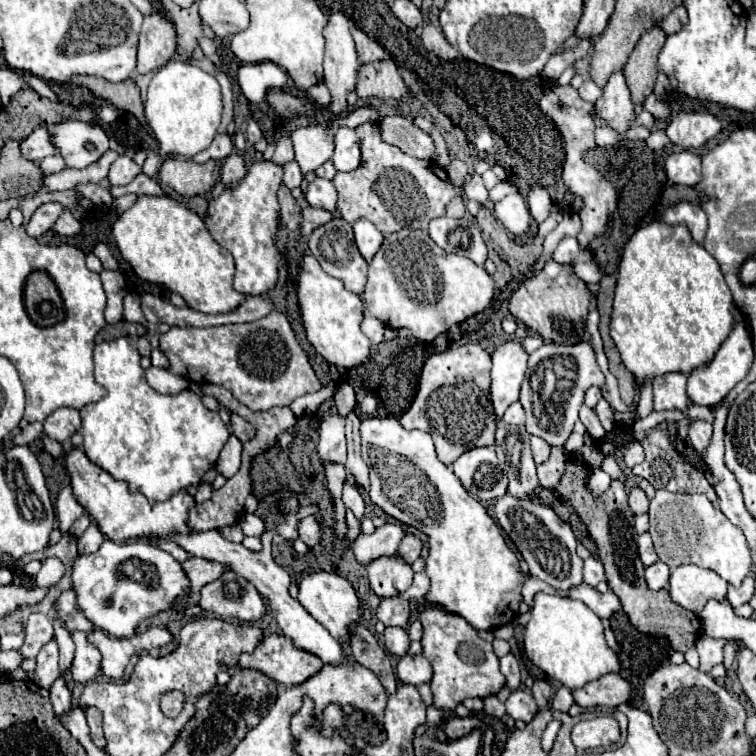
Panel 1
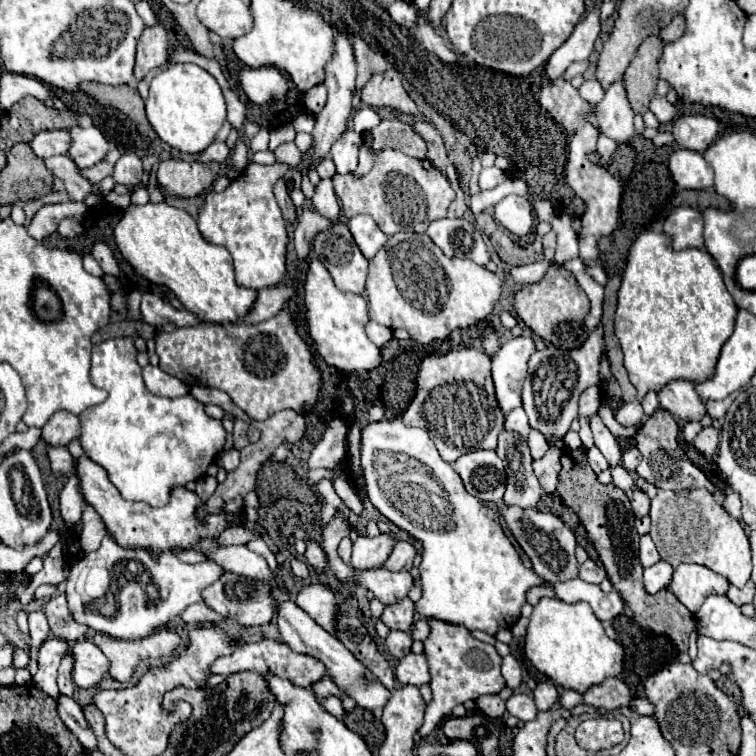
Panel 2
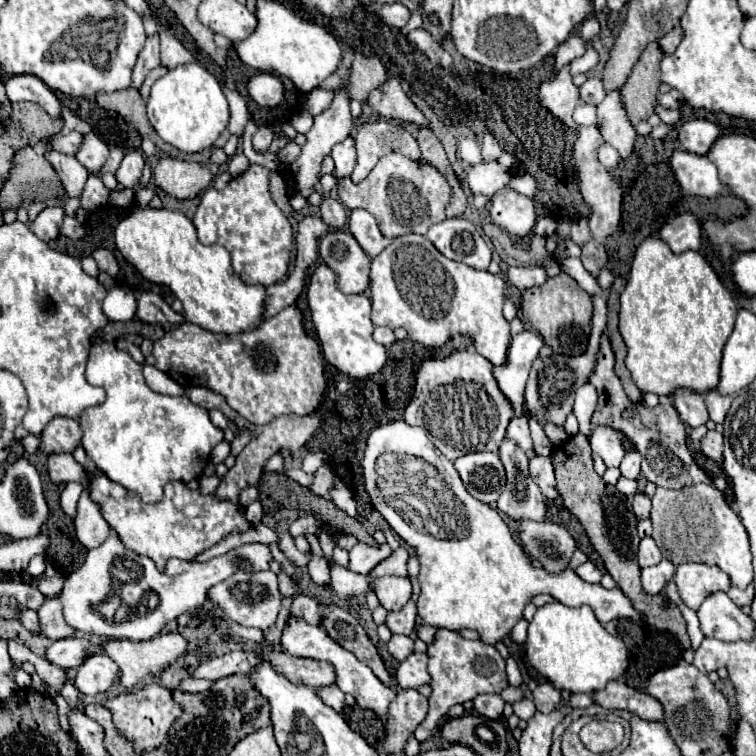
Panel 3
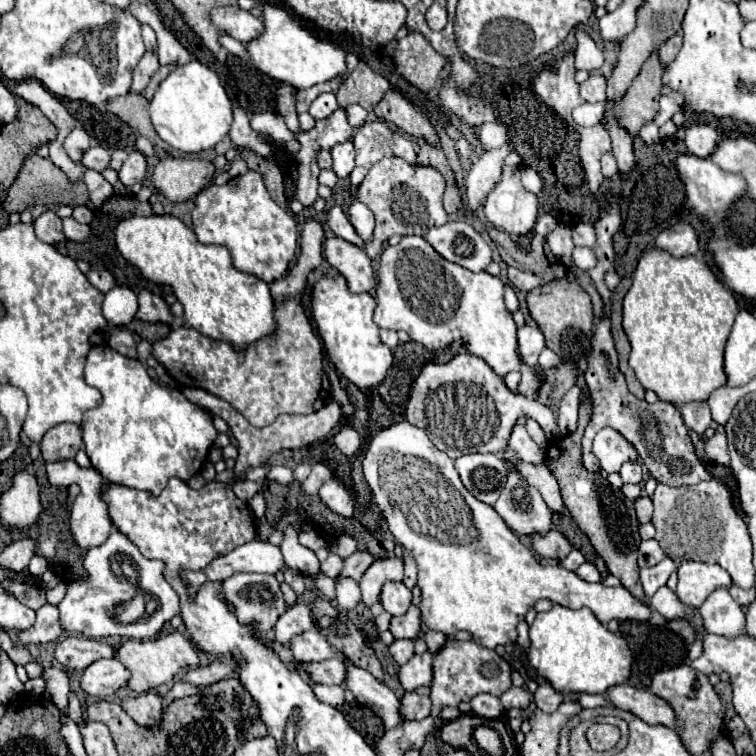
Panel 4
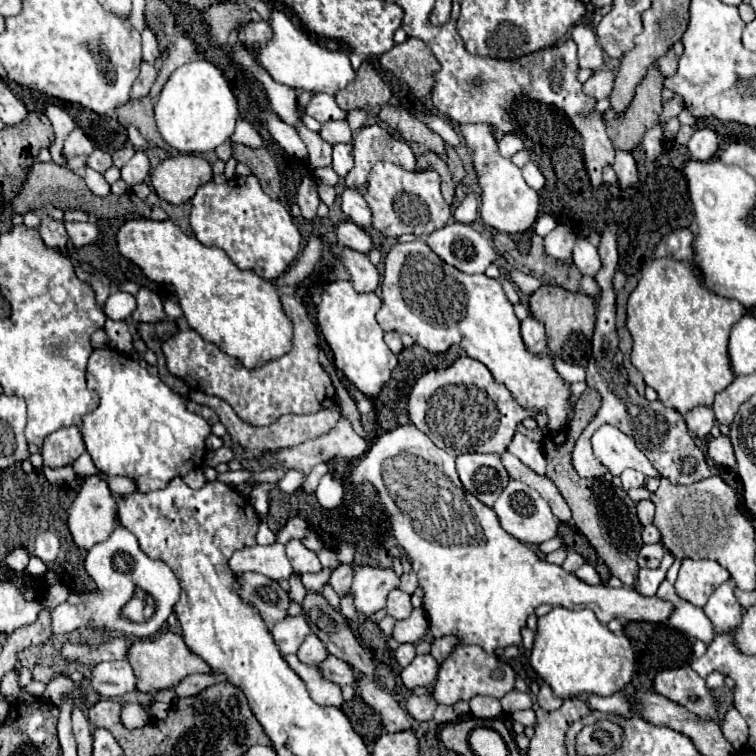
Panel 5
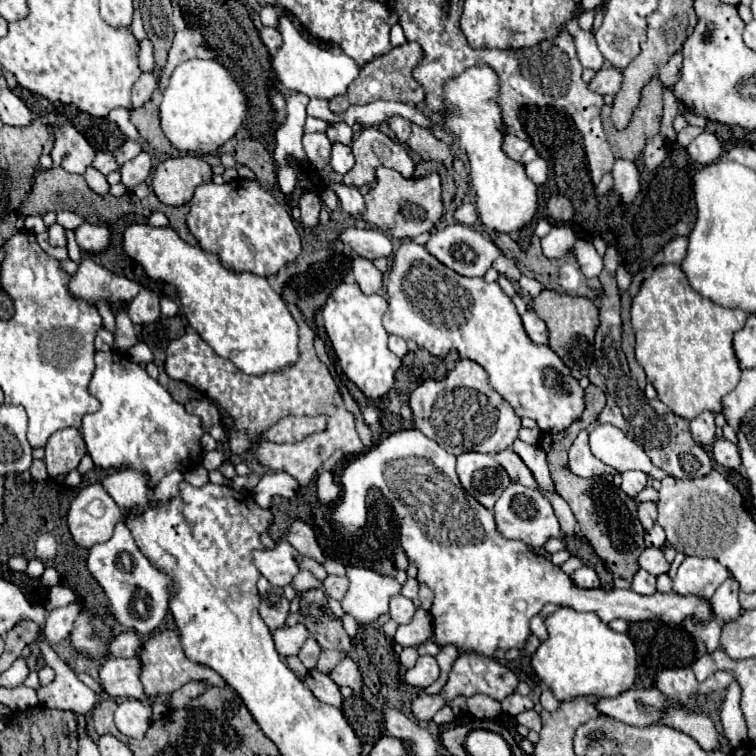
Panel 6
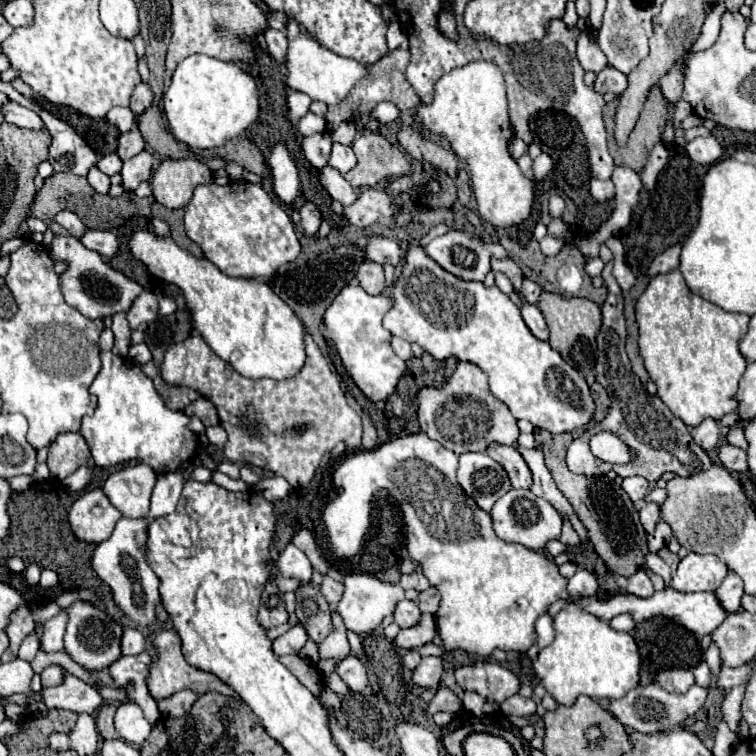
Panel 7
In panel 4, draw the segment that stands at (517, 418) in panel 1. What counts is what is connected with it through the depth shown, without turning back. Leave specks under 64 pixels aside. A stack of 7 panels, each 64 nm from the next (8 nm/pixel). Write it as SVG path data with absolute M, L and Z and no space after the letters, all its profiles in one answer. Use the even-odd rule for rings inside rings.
M516 424L508 442L508 448L522 460L528 464L542 464L546 460L544 452L536 446L536 442L530 438L530 434L526 432L526 428L522 424Z

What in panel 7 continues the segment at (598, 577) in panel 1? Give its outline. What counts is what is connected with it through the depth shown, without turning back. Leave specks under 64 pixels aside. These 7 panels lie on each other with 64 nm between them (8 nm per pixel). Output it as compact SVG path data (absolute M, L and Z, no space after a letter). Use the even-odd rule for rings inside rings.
M578 570L570 580L568 580L568 594L572 602L582 602L590 596L594 596L598 590L598 580L592 572L588 570Z

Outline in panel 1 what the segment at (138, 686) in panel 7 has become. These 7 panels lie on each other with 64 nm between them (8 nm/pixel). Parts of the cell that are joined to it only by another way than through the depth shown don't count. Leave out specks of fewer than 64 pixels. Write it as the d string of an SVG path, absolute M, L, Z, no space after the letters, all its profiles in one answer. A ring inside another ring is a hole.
M74 632L72 640L76 644L76 652L74 652L74 662L72 662L72 678L74 682L86 684L90 680L96 678L96 674L100 672L100 652L86 640L84 632Z

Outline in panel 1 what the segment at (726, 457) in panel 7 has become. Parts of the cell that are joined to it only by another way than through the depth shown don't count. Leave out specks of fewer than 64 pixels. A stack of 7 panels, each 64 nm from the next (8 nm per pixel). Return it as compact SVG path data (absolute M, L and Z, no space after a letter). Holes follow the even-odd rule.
M696 420L690 424L690 442L694 446L694 450L704 452L704 448L708 448L710 440L712 440L712 424L704 422L704 420Z

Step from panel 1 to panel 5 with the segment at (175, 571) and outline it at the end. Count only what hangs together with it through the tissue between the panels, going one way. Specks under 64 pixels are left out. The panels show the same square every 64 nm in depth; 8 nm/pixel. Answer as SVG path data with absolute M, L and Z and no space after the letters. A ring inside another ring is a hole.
M120 524L106 542L96 544L88 550L86 572L96 582L98 592L84 592L84 594L72 592L64 604L56 606L52 610L52 634L66 634L76 628L94 628L94 630L120 630L122 634L128 636L148 638L162 628L162 624L172 614L174 604L180 598L180 584L174 572L164 562L148 558L140 550L136 536L128 534L128 530ZM276 542L272 546L250 546L236 552L230 558L230 570L234 572L258 572L270 580L288 580L294 568L286 556L286 546ZM136 588L148 592L154 598L154 614L144 624L130 622L122 616L122 608L134 596Z

